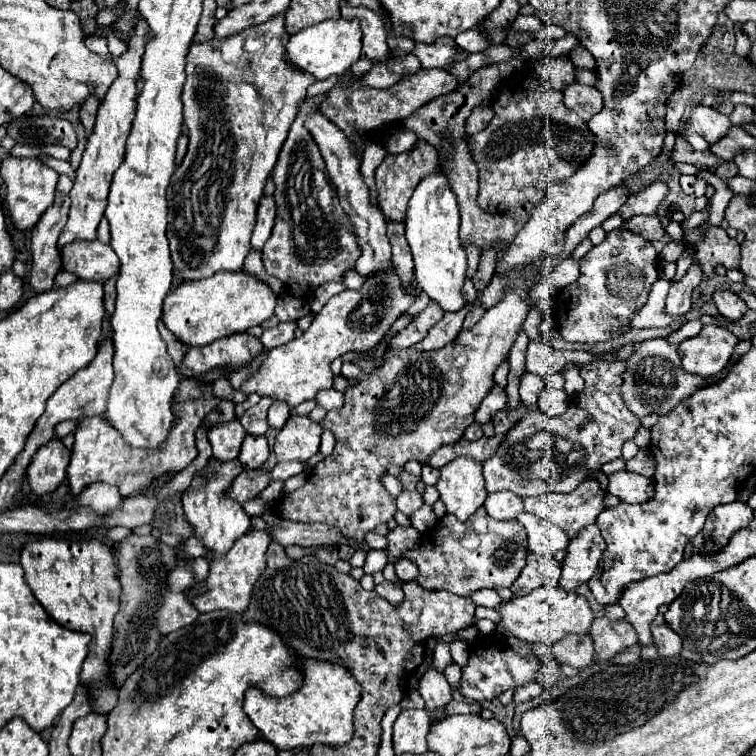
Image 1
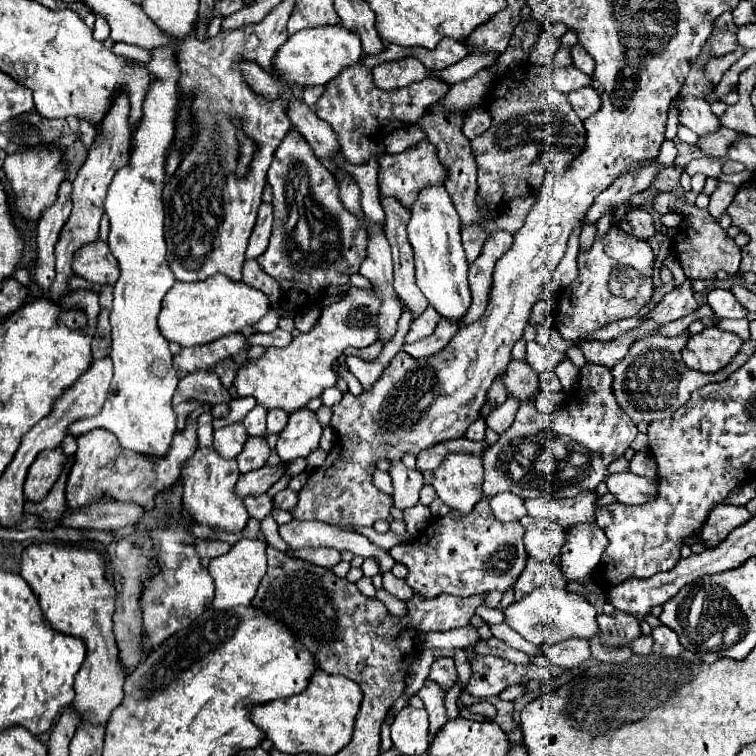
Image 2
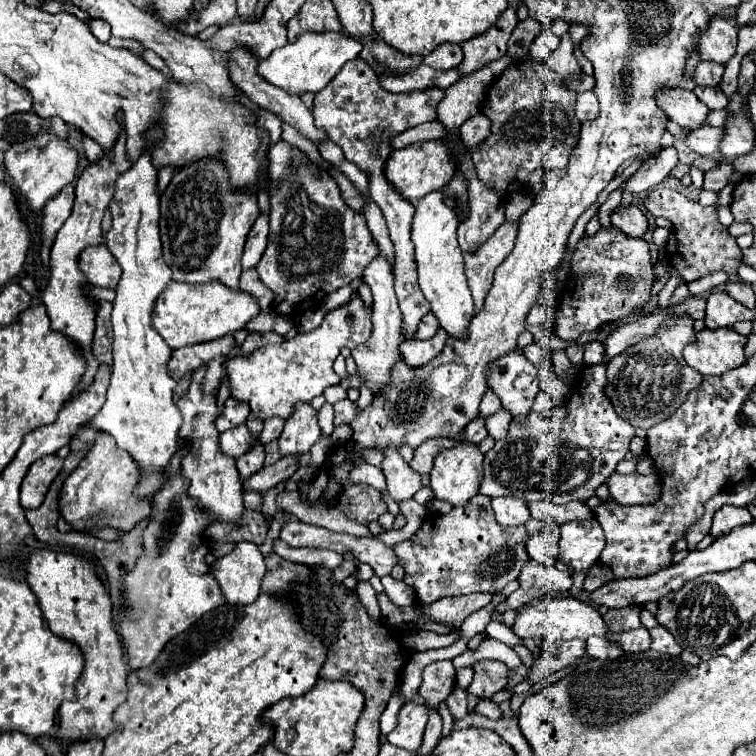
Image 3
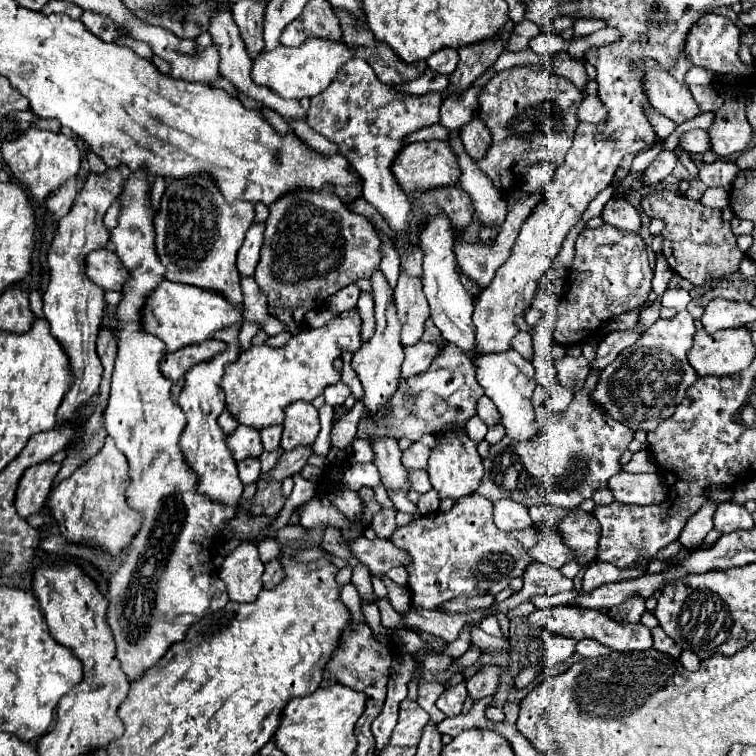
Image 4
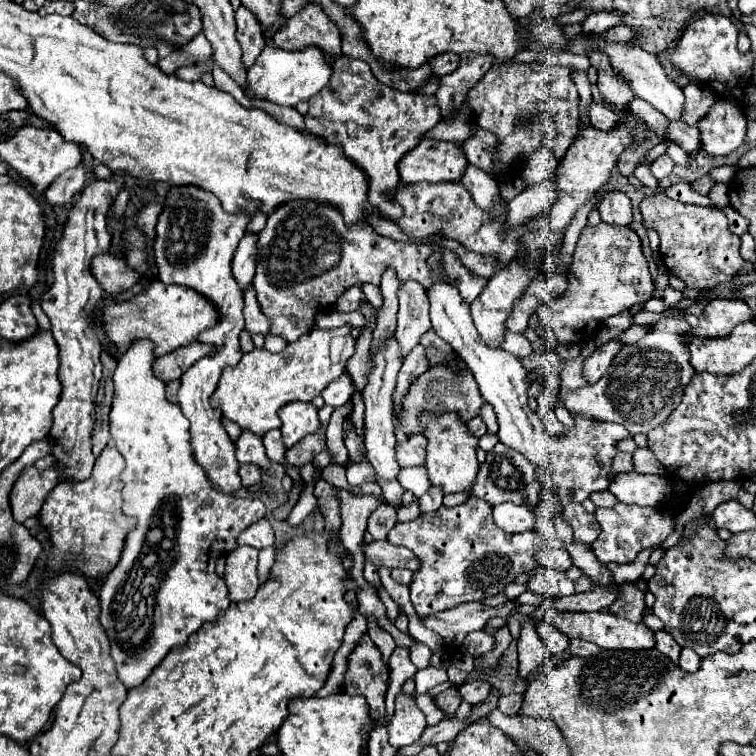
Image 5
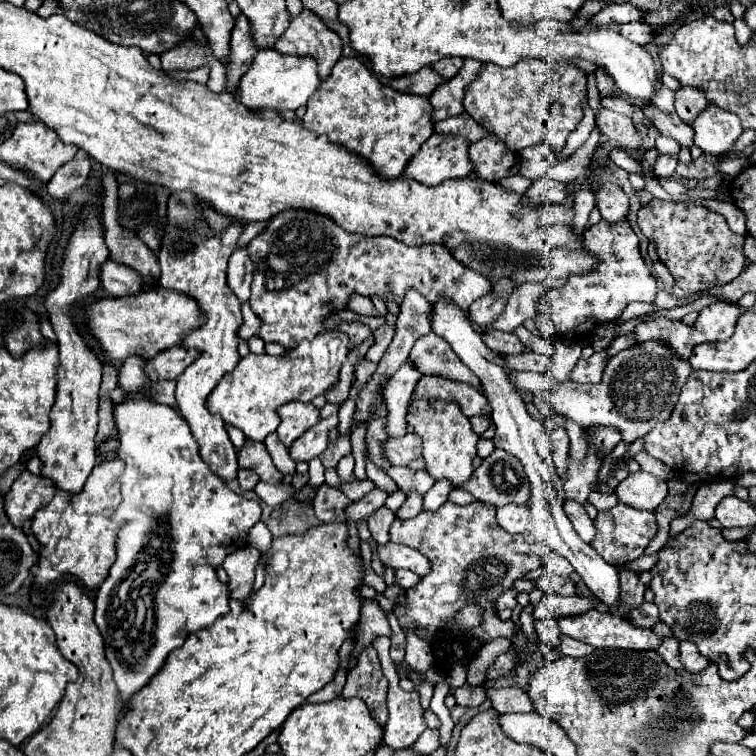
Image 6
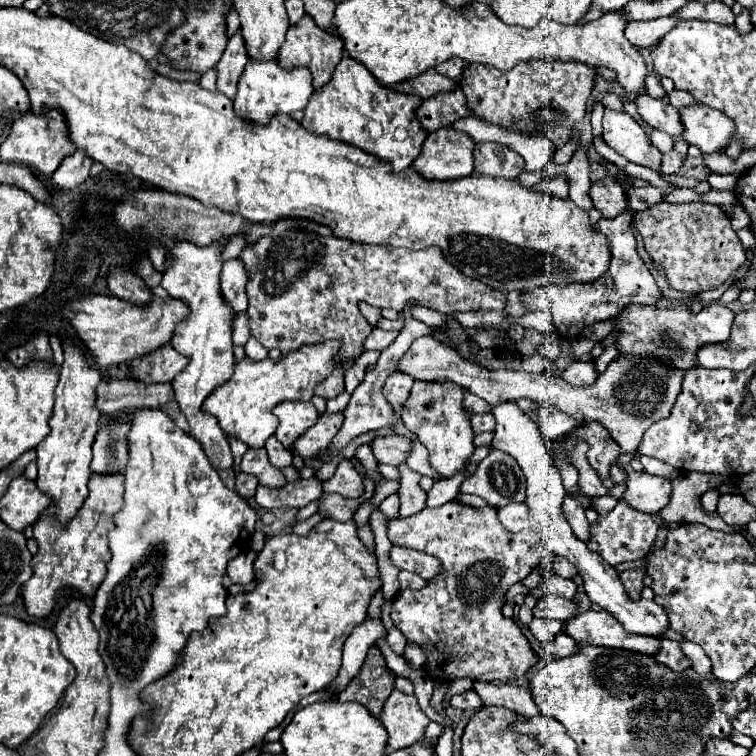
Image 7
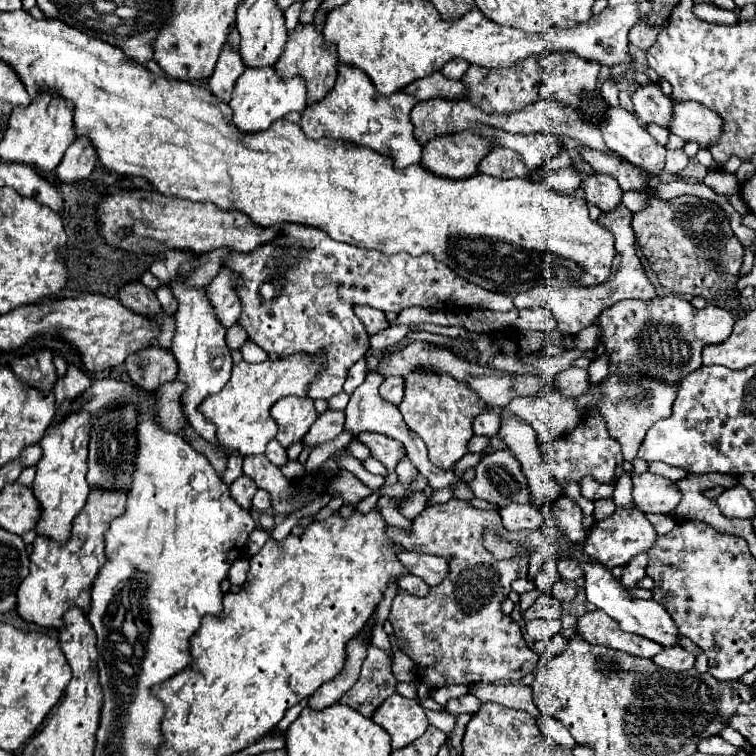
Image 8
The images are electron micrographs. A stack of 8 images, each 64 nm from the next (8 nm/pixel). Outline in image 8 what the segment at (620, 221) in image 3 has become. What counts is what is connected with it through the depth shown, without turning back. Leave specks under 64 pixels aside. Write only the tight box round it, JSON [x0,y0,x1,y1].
[582,174,624,212]

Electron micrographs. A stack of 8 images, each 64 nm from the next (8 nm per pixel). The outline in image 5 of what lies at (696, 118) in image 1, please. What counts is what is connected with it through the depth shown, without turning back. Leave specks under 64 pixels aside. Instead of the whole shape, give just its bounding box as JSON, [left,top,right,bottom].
[592,42,686,120]

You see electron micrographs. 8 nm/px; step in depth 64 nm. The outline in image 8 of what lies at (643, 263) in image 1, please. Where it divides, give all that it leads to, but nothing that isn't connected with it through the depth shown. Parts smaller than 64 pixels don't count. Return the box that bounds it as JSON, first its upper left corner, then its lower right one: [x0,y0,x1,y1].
[514,204,656,336]

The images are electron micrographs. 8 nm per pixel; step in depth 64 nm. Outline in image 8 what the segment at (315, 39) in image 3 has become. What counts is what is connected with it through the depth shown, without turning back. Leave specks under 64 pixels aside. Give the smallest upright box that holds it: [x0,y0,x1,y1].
[230,66,306,132]

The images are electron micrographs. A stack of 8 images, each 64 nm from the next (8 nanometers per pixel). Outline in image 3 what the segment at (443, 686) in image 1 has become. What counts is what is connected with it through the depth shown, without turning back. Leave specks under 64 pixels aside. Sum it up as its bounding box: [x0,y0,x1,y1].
[420,706,442,754]

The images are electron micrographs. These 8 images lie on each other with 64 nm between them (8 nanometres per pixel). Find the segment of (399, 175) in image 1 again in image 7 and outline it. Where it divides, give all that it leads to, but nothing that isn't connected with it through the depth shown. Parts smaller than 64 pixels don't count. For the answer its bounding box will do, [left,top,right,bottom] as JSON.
[412,128,476,180]

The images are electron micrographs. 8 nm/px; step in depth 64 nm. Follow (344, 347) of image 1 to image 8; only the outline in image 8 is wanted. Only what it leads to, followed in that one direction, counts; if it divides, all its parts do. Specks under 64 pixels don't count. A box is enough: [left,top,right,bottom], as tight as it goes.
[198,354,326,456]

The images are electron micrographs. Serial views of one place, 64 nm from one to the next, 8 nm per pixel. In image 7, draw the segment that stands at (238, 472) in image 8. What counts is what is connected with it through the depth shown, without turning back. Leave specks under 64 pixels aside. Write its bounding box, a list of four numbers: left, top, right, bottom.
[228,436,248,472]

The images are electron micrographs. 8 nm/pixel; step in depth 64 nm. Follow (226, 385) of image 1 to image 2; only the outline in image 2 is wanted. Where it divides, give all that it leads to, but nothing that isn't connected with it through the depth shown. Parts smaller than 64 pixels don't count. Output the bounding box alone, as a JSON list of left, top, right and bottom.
[174,370,232,404]

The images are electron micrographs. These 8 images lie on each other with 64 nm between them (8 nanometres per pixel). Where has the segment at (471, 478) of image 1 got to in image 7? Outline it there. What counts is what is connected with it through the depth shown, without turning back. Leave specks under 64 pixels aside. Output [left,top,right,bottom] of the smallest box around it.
[402,380,474,478]

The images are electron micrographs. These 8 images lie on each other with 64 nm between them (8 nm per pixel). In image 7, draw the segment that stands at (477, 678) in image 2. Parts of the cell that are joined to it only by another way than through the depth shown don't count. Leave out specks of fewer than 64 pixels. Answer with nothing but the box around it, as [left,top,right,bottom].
[450,690,482,710]

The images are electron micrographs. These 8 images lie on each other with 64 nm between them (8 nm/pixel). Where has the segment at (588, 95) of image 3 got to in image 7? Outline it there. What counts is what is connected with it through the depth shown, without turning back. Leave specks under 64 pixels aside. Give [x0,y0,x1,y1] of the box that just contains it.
[604,110,662,170]

